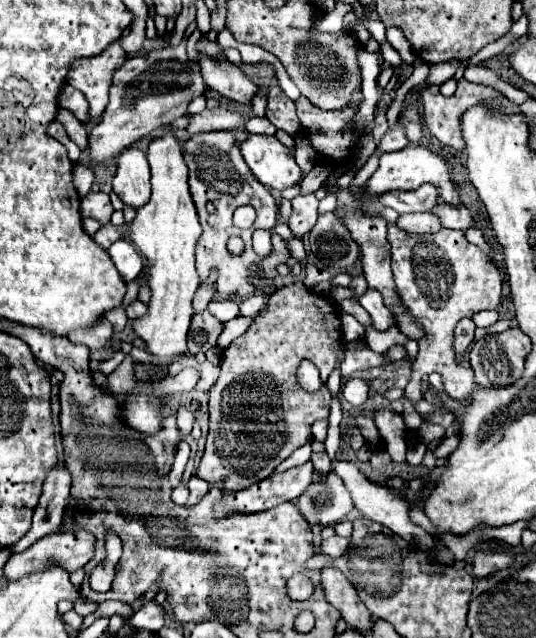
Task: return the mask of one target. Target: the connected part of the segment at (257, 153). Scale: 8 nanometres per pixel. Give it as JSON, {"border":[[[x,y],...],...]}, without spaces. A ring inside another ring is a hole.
{"border":[[[249,134],[241,144],[241,154],[247,162],[247,166],[251,168],[251,172],[255,174],[255,178],[263,184],[269,186],[273,190],[285,190],[293,184],[297,184],[301,180],[301,168],[295,162],[293,150],[289,150],[287,146],[283,146],[275,136],[265,136],[265,134]]]}

